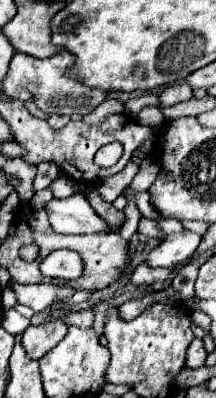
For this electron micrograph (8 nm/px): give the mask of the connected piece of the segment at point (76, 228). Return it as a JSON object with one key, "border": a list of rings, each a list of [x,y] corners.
{"border":[[[72,195],[68,199],[52,199],[46,205],[52,229],[70,235],[106,233],[110,225],[94,213],[84,195]]]}

